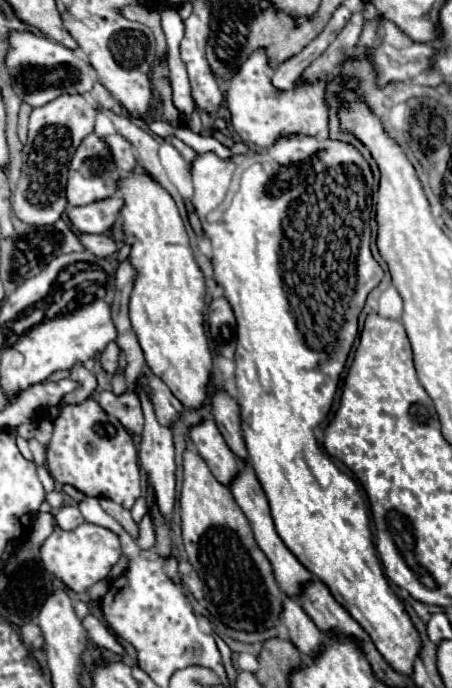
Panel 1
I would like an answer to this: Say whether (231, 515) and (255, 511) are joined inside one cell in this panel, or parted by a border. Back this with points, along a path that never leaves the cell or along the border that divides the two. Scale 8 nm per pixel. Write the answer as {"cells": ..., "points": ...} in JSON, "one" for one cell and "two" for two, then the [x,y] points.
{"cells":"two","points":[[228,486],[231,494],[235,497],[235,502],[237,502],[243,514],[251,523],[259,548],[265,553],[271,564]]}

